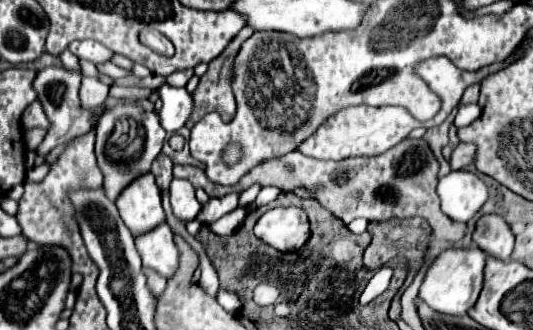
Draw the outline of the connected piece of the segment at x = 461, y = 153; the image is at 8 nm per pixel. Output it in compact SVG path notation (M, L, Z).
M460 142L452 150L452 156L450 156L448 162L450 162L450 170L462 170L462 168L466 168L468 164L474 162L474 146Z

